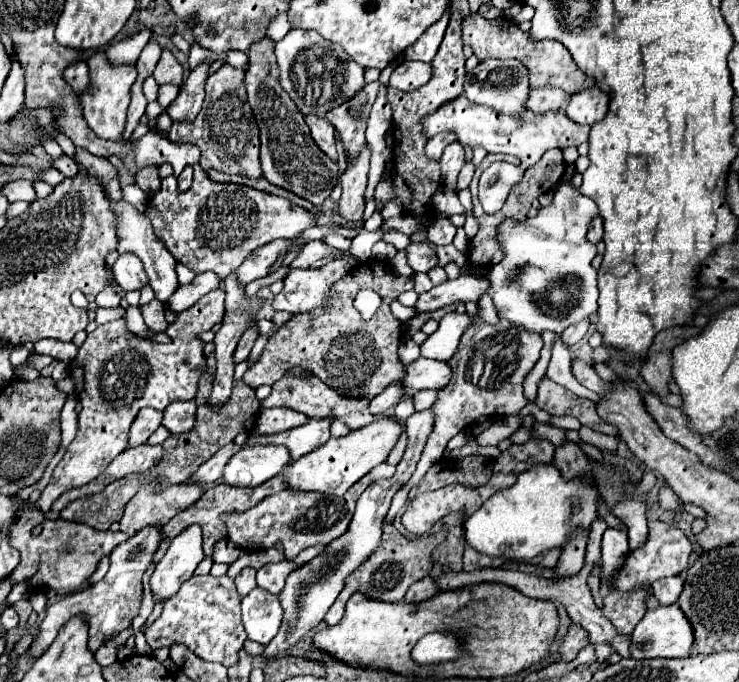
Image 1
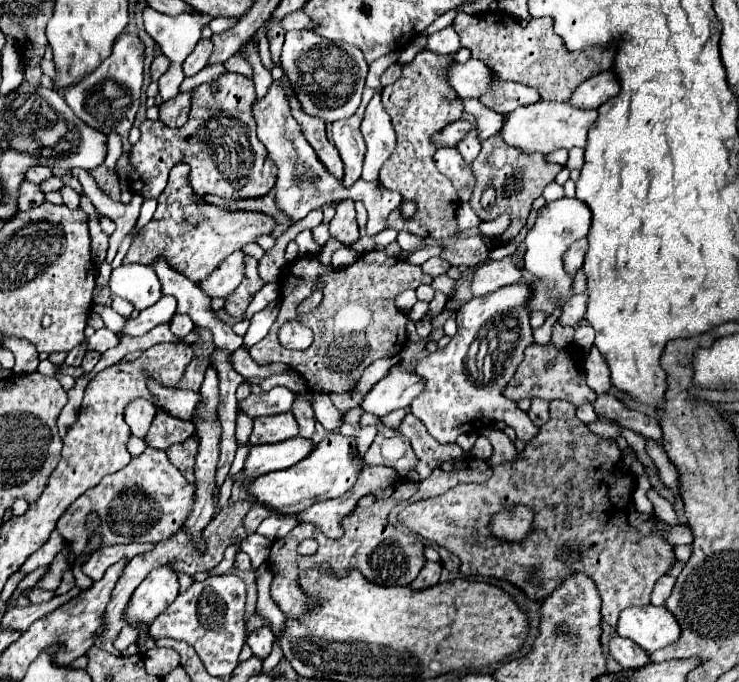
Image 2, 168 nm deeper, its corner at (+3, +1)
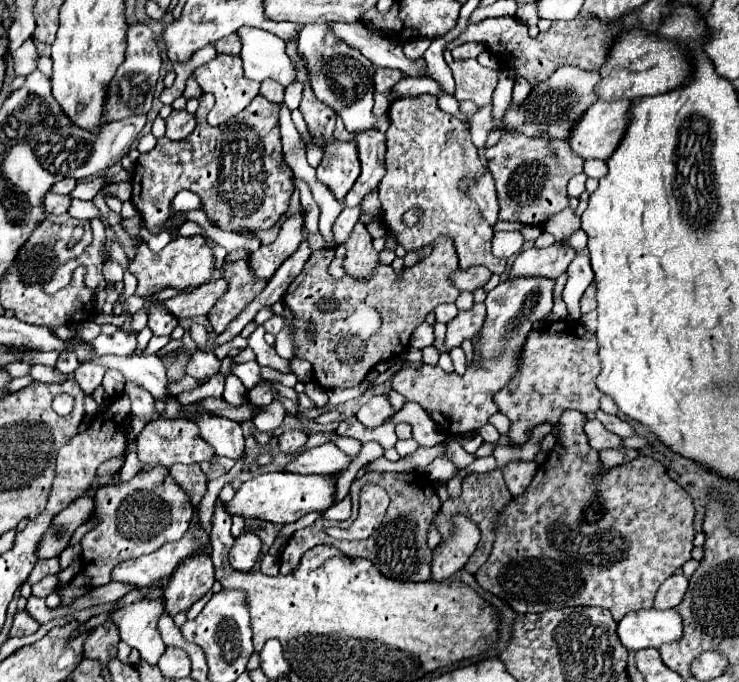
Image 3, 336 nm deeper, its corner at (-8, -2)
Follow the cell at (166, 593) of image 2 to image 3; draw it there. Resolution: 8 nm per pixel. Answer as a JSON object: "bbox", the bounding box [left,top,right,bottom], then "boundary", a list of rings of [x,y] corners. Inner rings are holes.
{"bbox":[71,598,165,666],"boundary":[[[161,598],[161,600],[137,600],[137,602],[125,606],[123,610],[119,610],[119,612],[115,612],[115,614],[99,614],[99,616],[91,618],[91,620],[85,622],[83,626],[79,626],[71,636],[75,638],[75,636],[79,636],[79,634],[83,634],[83,632],[93,632],[93,630],[99,628],[99,626],[103,626],[103,624],[107,624],[107,622],[113,622],[113,624],[119,628],[121,640],[127,642],[131,648],[139,650],[141,660],[145,660],[147,664],[155,666],[155,664],[159,662],[161,654],[165,652],[165,644],[163,644],[163,640],[161,640],[161,636],[159,636],[159,630],[157,630],[159,612],[165,612],[165,600],[163,600],[163,598]]]}

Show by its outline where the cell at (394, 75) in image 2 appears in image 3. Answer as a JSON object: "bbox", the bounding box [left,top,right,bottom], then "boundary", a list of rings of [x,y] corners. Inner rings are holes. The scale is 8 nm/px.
{"bbox":[375,68,401,92],"boundary":[[[377,68],[375,70],[375,92],[389,92],[399,80],[401,80],[401,72],[399,70],[391,70],[391,68]]]}

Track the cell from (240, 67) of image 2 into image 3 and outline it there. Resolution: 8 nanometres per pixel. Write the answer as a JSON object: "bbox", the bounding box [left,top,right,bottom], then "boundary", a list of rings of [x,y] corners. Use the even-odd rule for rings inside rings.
{"bbox":[261,80,283,104],"boundary":[[[265,80],[261,84],[261,96],[265,96],[273,104],[281,104],[283,102],[283,86],[275,84],[275,80]]]}

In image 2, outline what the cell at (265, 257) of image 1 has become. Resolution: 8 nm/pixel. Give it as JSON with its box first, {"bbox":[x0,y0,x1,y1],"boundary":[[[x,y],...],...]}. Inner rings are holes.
{"bbox":[200,251,246,297],"boundary":[[[244,251],[232,253],[232,257],[226,257],[224,265],[220,265],[220,269],[216,269],[216,273],[212,273],[212,277],[208,277],[206,281],[200,283],[200,287],[210,297],[232,295],[236,291],[236,285],[240,285],[240,281],[244,279],[244,271],[246,271],[244,259],[246,259]]]}

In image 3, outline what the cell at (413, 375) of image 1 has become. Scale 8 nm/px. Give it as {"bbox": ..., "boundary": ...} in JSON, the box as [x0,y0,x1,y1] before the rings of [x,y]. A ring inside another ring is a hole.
{"bbox":[357,396,393,428],"boundary":[[[373,396],[365,406],[361,406],[361,410],[357,412],[357,420],[365,426],[365,428],[377,428],[381,424],[385,424],[389,418],[393,416],[393,410],[389,406],[387,396]]]}

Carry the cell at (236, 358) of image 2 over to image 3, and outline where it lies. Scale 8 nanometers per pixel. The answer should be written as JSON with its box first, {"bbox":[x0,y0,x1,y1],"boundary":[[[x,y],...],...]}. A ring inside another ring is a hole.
{"bbox":[186,351,222,380],"boundary":[[[197,351],[192,354],[186,368],[186,373],[197,380],[211,378],[220,372],[222,361],[219,360],[212,351]]]}

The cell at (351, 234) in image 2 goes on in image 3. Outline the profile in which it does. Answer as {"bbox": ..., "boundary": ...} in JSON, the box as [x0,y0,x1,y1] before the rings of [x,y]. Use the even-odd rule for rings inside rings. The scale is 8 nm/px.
{"bbox":[343,224,379,280],"boundary":[[[357,224],[355,230],[351,232],[349,240],[345,242],[347,256],[343,260],[343,270],[345,274],[363,280],[375,272],[379,266],[379,254],[371,246],[371,236],[363,224]]]}

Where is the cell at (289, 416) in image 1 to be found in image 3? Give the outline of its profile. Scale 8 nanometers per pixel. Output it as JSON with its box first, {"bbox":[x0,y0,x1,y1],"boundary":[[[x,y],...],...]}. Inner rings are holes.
{"bbox":[279,430,307,454],"boundary":[[[289,430],[279,438],[279,448],[285,454],[293,454],[297,448],[301,448],[307,442],[307,434],[303,430]]]}

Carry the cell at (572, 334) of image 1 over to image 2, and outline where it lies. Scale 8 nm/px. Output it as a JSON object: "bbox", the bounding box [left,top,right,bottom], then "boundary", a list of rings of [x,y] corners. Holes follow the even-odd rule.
{"bbox":[558,293,588,327],"boundary":[[[584,293],[574,295],[572,301],[568,301],[568,305],[562,309],[558,323],[564,327],[580,323],[580,319],[584,319],[584,315],[586,315],[586,301],[588,301],[588,297]]]}

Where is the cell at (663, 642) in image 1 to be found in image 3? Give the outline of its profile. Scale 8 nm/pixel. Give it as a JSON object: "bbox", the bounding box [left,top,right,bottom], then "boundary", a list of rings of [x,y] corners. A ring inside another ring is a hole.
{"bbox":[617,610,683,650],"boundary":[[[637,610],[629,612],[617,628],[617,634],[627,650],[659,648],[665,642],[675,642],[683,634],[681,614],[677,610]]]}

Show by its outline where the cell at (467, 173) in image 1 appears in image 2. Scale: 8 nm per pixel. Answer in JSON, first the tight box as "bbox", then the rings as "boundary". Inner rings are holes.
{"bbox":[458,129,480,165],"boundary":[[[470,129],[468,135],[458,143],[458,151],[460,151],[460,155],[464,157],[466,165],[472,165],[472,161],[474,161],[474,159],[478,157],[478,153],[480,153],[480,141],[478,141],[478,137],[476,137],[476,129]]]}

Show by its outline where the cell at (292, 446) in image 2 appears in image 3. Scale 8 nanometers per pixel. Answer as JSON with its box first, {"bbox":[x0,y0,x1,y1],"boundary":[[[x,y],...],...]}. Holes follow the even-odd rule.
{"bbox":[287,442,351,476],"boundary":[[[327,442],[323,446],[311,448],[301,456],[293,456],[287,466],[289,472],[297,474],[323,474],[323,476],[339,476],[351,464],[351,456],[341,452],[335,444]]]}

